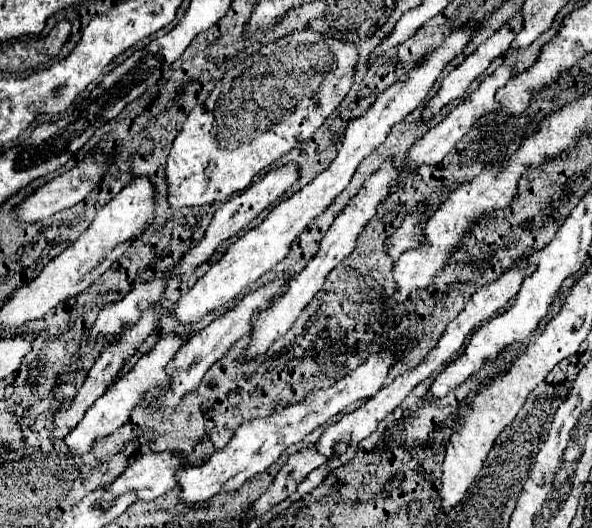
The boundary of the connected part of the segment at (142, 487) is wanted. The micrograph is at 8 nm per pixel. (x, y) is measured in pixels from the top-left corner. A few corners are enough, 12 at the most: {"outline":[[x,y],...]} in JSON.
{"outline":[[142,455],[104,491],[152,501],[176,487],[180,457]]}

